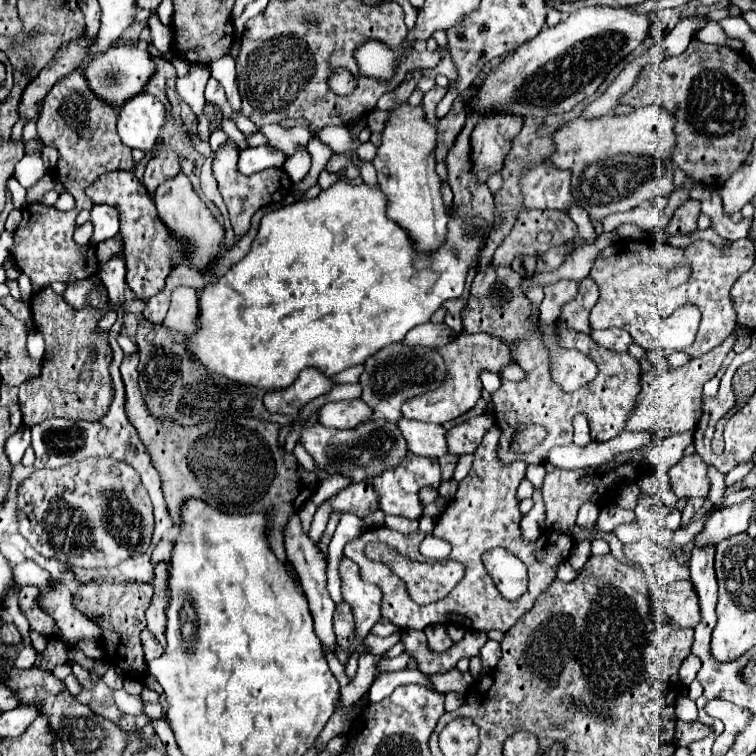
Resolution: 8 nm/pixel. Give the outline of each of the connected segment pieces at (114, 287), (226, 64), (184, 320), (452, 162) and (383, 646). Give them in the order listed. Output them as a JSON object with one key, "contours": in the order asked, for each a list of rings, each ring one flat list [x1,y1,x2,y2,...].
{"contours":[[[110,260,108,264,100,266,98,270,98,276,102,278,104,286,108,288,108,294,114,304,124,302,124,284,126,284,124,274,126,274,126,266,122,260]],[[224,56,218,58,210,64,212,76,222,84,222,88,226,90,226,98,230,102,230,106,234,110,240,110,240,94,236,88,236,72,234,72,234,58,232,56]],[[176,288,172,292,170,310,164,318,164,324,170,330,178,330,184,334,196,334,198,328,198,294,194,288]],[[470,112,466,116,464,128,448,152,448,158,446,158,448,182,454,192,454,204,458,214,464,214,464,216,480,214,492,220,492,212,494,212,492,192,488,190,486,182,478,180,472,158,470,158,472,156,470,134,476,126,476,120,478,120,476,112]],[[368,634,368,642,364,642,364,648,368,654,374,654,374,656,380,656,382,652,386,652,388,648,392,648,396,642,400,640,400,634,392,634,388,638,378,638,374,634]]]}

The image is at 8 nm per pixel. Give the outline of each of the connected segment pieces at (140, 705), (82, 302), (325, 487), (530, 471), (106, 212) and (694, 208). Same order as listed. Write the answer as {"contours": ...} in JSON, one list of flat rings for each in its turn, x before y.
{"contours":[[[114,690,114,702,126,714,144,714,144,702,140,696,132,696,126,690]],[[92,278,86,280,78,280,68,284,68,290,64,292,64,298,68,300,68,304,72,308,88,308,88,294,98,288,98,284]],[[330,476,330,478,326,478,326,480,322,480,320,484,318,484,318,488,316,488,316,492,314,492,314,496,312,496,312,502,316,504,316,506,320,506,322,502,326,502,328,498,332,498,332,496,336,496,342,488,346,488,350,484,350,480,348,478,344,478,344,476]],[[539,464,527,466,525,477,532,482,534,489,540,488,542,486,545,475,546,470,544,465]],[[94,204,90,210,90,220,94,224,92,240,100,242,106,238,112,238,120,230,120,212,114,206,108,204]],[[688,200,684,206,676,208,672,220,666,226,668,234,678,234,678,232,694,232,696,230,696,220,700,216,700,202,698,200]]]}

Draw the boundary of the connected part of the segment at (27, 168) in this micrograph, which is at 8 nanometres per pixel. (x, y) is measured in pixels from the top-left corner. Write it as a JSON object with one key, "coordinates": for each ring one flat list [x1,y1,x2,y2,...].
{"coordinates":[[34,152,34,154,26,154,18,164,16,164,16,180,24,186,24,188,30,188,34,182,43,178,48,174,42,160,42,154,40,152]]}

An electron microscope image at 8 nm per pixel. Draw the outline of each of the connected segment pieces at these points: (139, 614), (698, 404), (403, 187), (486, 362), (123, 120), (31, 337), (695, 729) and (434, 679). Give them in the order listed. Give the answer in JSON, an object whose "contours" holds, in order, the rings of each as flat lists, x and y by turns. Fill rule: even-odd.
{"contours":[[[88,582,82,584,76,594,74,594,74,606,82,610,88,618,94,620,96,614,102,614,102,620,98,620,98,626,102,628,102,638,104,638,104,648,110,660,116,660,120,656,128,666,120,666,128,676,140,676,146,668,142,650,140,650,140,632,146,628,146,608,150,606,152,598,152,586,140,584,140,582,128,582,128,584,106,584,106,582],[120,642,124,644,126,650,120,654]],[[738,326,720,346,712,348,710,352,698,356,698,358,690,358,688,364,666,370,666,372,656,372,654,368,646,374,642,374,642,392,638,396,638,404,636,404,636,412,628,418,628,426,626,430,636,432,636,430,648,430,654,432,658,440,676,434,676,432,686,432,686,430,694,430,700,416,702,416,702,386,716,376,720,364,724,362,726,354,732,350,734,340,744,336,748,338,752,334,752,330,748,326]],[[400,106,392,112,386,130,382,132,382,144,372,160,378,172,378,184,388,196,388,218,398,222,410,232,422,254,442,246,446,236,446,206,440,196,440,178,434,172,434,148,436,126,424,122,426,114,422,106]],[[480,332,480,334,458,334,452,342,448,342,446,346,436,346,434,350,444,358,444,364,446,364,444,384,438,390,424,392,424,394,418,394,414,398,408,398,406,404,402,406,404,418,444,424,448,420,454,420,454,418,462,416,464,412,474,408,476,402,482,396,480,374,484,370,500,374,510,364,508,344,502,338,486,334,486,332]],[[140,94,128,100,118,114,118,136,128,148,150,152,156,148,162,126,166,124,166,106,152,94]],[[34,330,34,332,28,334,26,350,28,350,28,356,32,360,36,360,36,362,42,360,42,356,44,356,44,340,42,340,42,334,38,330]],[[676,721,674,745,688,747,690,743,698,741,707,735,711,735,712,730,707,726,698,722,697,724,684,723,683,721]],[[452,668,452,670,446,672,446,674,428,676,428,680,430,680,430,684,432,684,438,692,442,692,442,694,446,694,446,692,466,694,466,690,472,688,472,684,474,684,474,678,472,678,470,670,460,672,458,668]]]}

